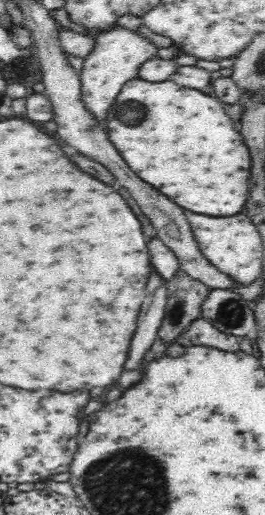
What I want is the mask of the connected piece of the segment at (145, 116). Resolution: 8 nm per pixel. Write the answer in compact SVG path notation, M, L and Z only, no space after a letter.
M136 78L123 85L118 97L115 97L107 117L106 133L129 167L143 181L171 197L177 205L193 213L207 213L215 217L239 213L245 205L249 185L249 153L219 99L197 89L179 87L172 80L149 82Z

